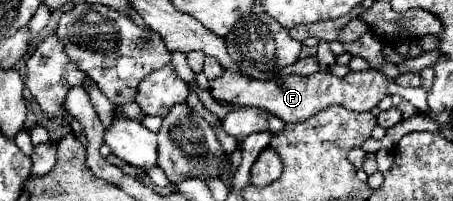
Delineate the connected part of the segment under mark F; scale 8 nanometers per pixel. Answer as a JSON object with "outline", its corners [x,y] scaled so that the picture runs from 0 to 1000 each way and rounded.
{"outline":[[[830,348],[773,358],[764,388],[746,388],[728,358],[698,358],[680,388],[627,378],[627,388],[600,388],[600,398],[561,398],[561,388],[547,388],[534,368],[517,368],[517,358],[490,358],[486,388],[459,408],[459,458],[468,468],[468,488],[490,498],[490,507],[508,507],[521,527],[583,537],[636,617],[636,607],[680,597],[684,577],[693,577],[698,557],[706,557],[733,517],[751,517],[751,527],[759,527],[768,547],[786,547],[786,557],[821,547],[852,478],[857,408],[865,408],[865,398],[843,378]]]}

